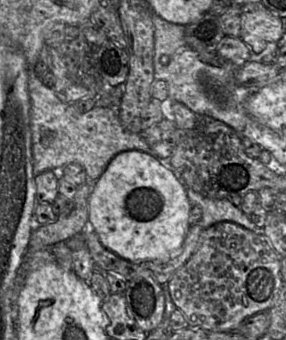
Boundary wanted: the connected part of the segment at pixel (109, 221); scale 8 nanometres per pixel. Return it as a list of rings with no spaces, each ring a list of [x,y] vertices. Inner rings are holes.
[[[129,150],[117,154],[92,184],[88,203],[89,227],[104,247],[133,263],[167,263],[181,253],[190,228],[191,202],[186,188],[160,160]]]

